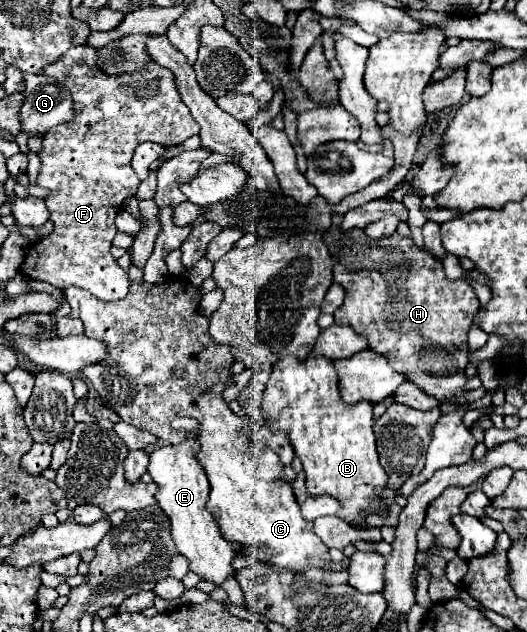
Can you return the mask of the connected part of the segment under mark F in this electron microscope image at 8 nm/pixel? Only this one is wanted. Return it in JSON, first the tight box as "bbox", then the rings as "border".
{"bbox":[20,44,200,300],"border":[[[90,44],[72,46],[72,50],[68,50],[56,62],[44,68],[44,76],[52,76],[60,80],[72,92],[76,118],[68,124],[56,126],[42,138],[42,154],[40,154],[42,170],[38,174],[36,184],[52,192],[44,200],[50,210],[50,220],[54,222],[54,232],[44,240],[28,244],[26,258],[20,270],[32,280],[44,280],[58,288],[76,284],[92,292],[100,300],[120,300],[128,294],[130,280],[128,274],[118,266],[116,258],[110,254],[110,246],[112,246],[112,238],[116,236],[114,218],[124,208],[122,200],[134,196],[140,184],[136,172],[130,166],[132,152],[140,142],[176,146],[186,138],[198,134],[200,126],[196,126],[196,120],[192,118],[192,114],[188,114],[184,102],[180,102],[172,72],[156,64],[154,58],[148,60],[148,70],[140,70],[140,74],[120,74],[120,78],[116,78],[104,74],[102,70],[96,70],[96,54],[98,48]]]}

